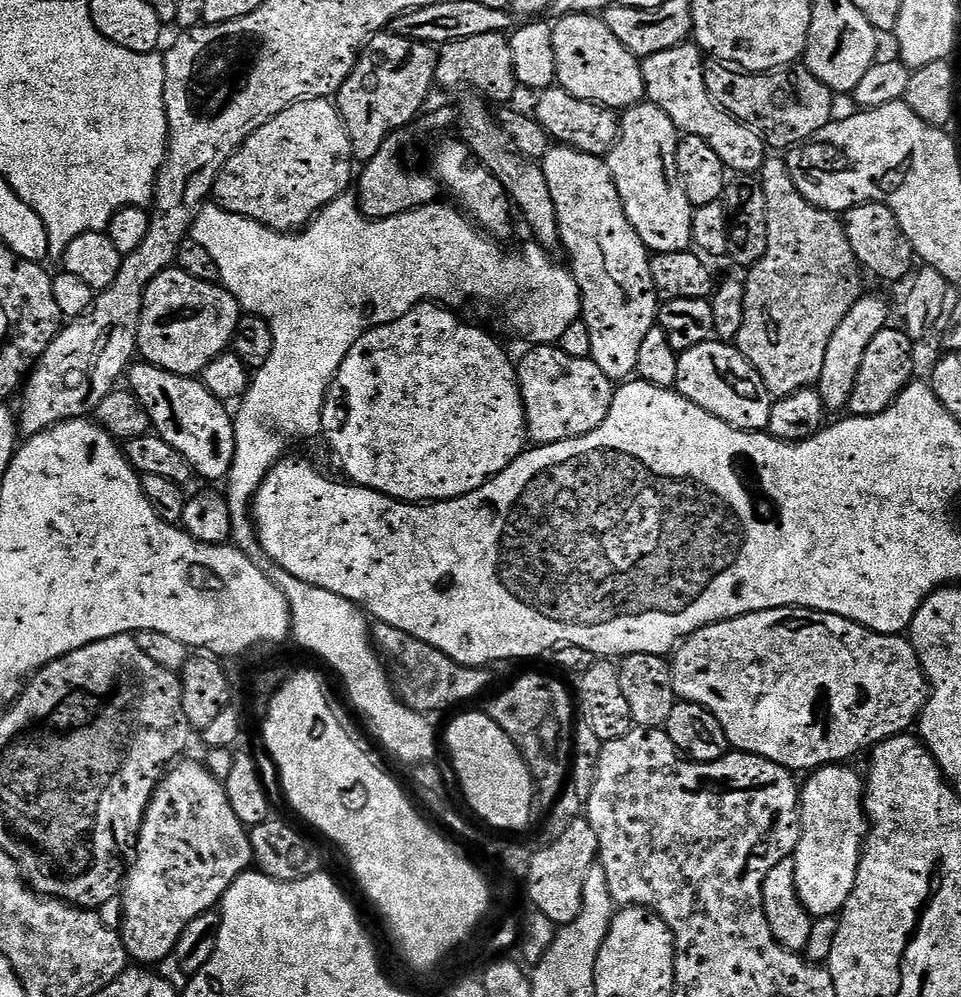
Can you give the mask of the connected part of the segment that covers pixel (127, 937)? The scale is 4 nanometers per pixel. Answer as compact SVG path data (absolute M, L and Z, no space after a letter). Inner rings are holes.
M189 758L181 759L179 762L171 765L171 767L165 771L164 779L160 781L160 785L153 790L152 797L148 803L148 809L144 811L144 821L140 826L140 835L136 837L134 867L124 877L124 886L122 889L122 935L129 957L140 966L158 966L167 956L173 955L176 951L176 943L182 934L182 930L186 930L186 926L190 926L190 922L194 918L198 918L198 914L206 914L207 912L213 911L213 909L219 905L220 901L224 899L226 890L230 890L230 886L233 882L236 881L242 873L249 871L254 864L252 859L252 837L249 829L238 818L238 814L234 814L234 806L230 806L227 787L225 787L221 781L215 780L215 778L208 773L203 763L196 761L195 764L194 761L188 759Z

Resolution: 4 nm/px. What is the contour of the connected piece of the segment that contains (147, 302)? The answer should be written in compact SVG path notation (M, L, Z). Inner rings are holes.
M173 266L158 274L158 278L154 278L150 286L146 286L138 322L136 347L139 355L147 363L158 366L170 374L196 378L203 373L206 366L210 366L210 362L214 362L214 358L229 351L241 315L240 303L230 295L227 288L210 280L194 278Z

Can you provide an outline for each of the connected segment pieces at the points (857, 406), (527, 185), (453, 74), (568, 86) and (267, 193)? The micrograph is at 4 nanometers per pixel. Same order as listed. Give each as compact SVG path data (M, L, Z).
M899 327L883 328L866 346L866 354L862 357L862 367L858 370L858 378L854 382L854 394L850 394L847 411L854 416L873 416L882 414L902 394L906 385L913 383L912 371L916 368L916 360L912 357L914 341L907 332Z
M472 98L472 101L458 112L459 139L467 144L473 157L498 178L500 185L514 201L518 212L520 207L525 222L532 227L532 232L536 235L533 236L535 243L552 250L552 247L560 244L560 227L550 198L550 186L546 186L543 167L535 159L522 156L516 151L506 139L501 125L493 117L493 121L488 117L488 112L483 106L485 107L479 99Z
M502 32L477 34L474 38L462 38L459 42L443 45L437 55L435 83L444 88L469 88L472 94L485 101L497 100L500 104L506 103L518 92L514 57L510 55L508 36Z
M599 15L559 17L552 24L552 33L554 62L558 62L556 84L574 98L617 110L627 110L645 99L641 61L610 34Z
M328 98L303 100L270 118L266 126L250 134L248 141L224 163L224 171L216 179L214 200L228 212L245 216L248 220L257 220L274 232L292 234L303 229L327 204L349 191L354 180L352 166L351 142L337 105Z

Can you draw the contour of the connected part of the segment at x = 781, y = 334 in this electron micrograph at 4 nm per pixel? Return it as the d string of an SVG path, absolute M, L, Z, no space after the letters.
M765 159L758 176L763 183L764 193L766 194L766 254L762 258L762 262L758 262L747 273L748 280L743 281L744 317L742 318L742 330L738 330L734 344L750 362L750 366L754 366L758 370L758 374L762 378L768 393L773 398L779 398L794 394L799 388L811 388L816 385L818 378L822 374L822 362L826 359L826 346L830 346L830 338L834 335L834 330L838 330L838 325L842 323L842 318L846 318L846 314L850 314L850 306L854 306L854 302L860 300L862 293L865 291L863 280L865 277L862 275L860 263L856 260L856 255L850 246L848 236L844 232L843 219L837 213L827 212L810 202L806 202L806 198L802 198L798 194L798 190L788 173L787 163L783 159Z

